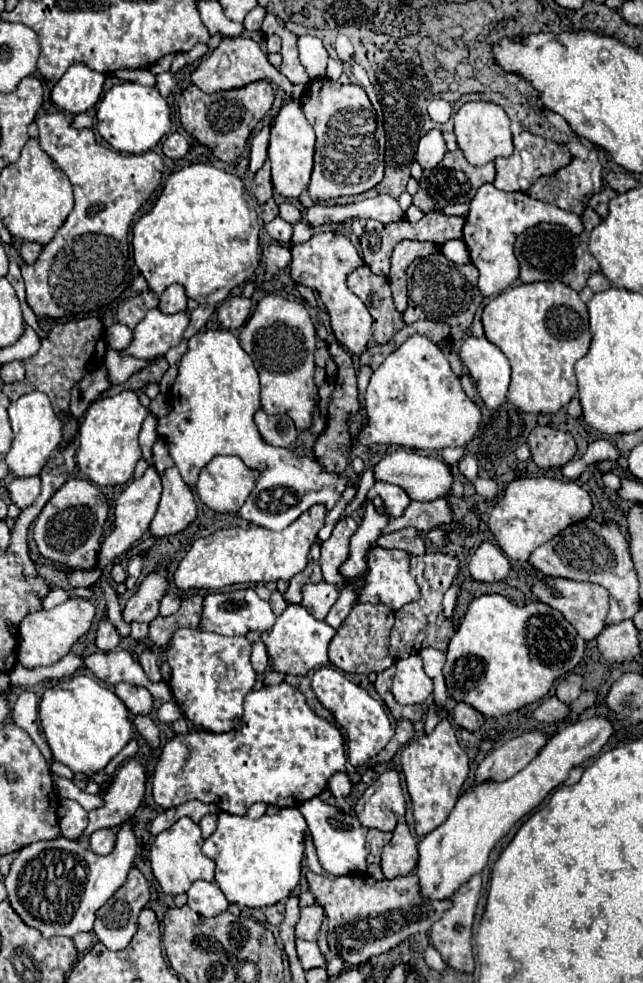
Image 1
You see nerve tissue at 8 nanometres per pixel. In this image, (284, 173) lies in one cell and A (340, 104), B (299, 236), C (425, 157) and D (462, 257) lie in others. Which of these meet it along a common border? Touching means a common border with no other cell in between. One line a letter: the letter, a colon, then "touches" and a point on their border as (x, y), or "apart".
A: touches (314, 141)
B: apart
C: apart
D: apart

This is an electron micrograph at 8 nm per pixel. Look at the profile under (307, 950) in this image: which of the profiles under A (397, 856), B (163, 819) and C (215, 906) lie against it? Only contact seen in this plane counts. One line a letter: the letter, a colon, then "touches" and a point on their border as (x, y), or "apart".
A: apart
B: apart
C: apart

